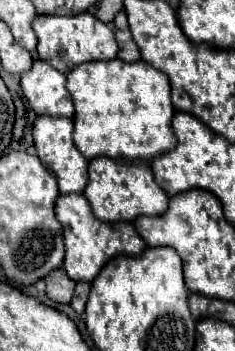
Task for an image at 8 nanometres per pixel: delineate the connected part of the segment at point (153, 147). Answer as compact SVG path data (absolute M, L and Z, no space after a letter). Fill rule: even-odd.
M119 58L111 62L87 62L71 70L67 74L67 90L73 98L75 104L75 116L73 116L73 140L77 150L87 158L99 158L107 156L113 160L123 160L123 162L153 162L157 156L171 152L177 138L171 130L171 120L175 114L175 108L171 104L171 86L167 80L167 74L155 70L147 62L135 62L127 64L121 62Z

